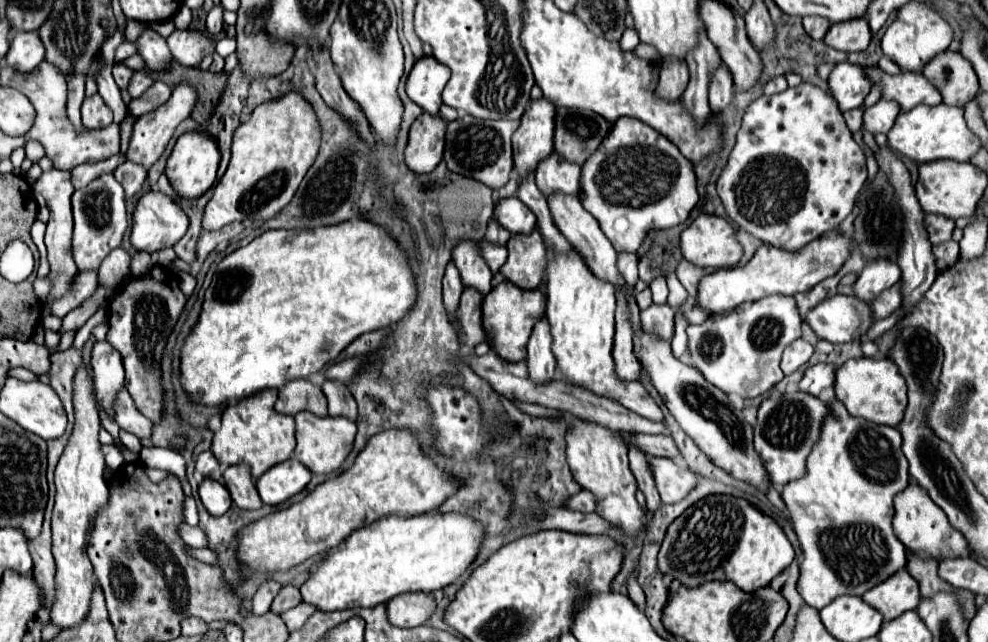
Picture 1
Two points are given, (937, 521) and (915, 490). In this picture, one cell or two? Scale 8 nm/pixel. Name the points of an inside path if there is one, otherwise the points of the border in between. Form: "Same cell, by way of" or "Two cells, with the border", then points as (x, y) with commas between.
Same cell, by way of (928, 504)

